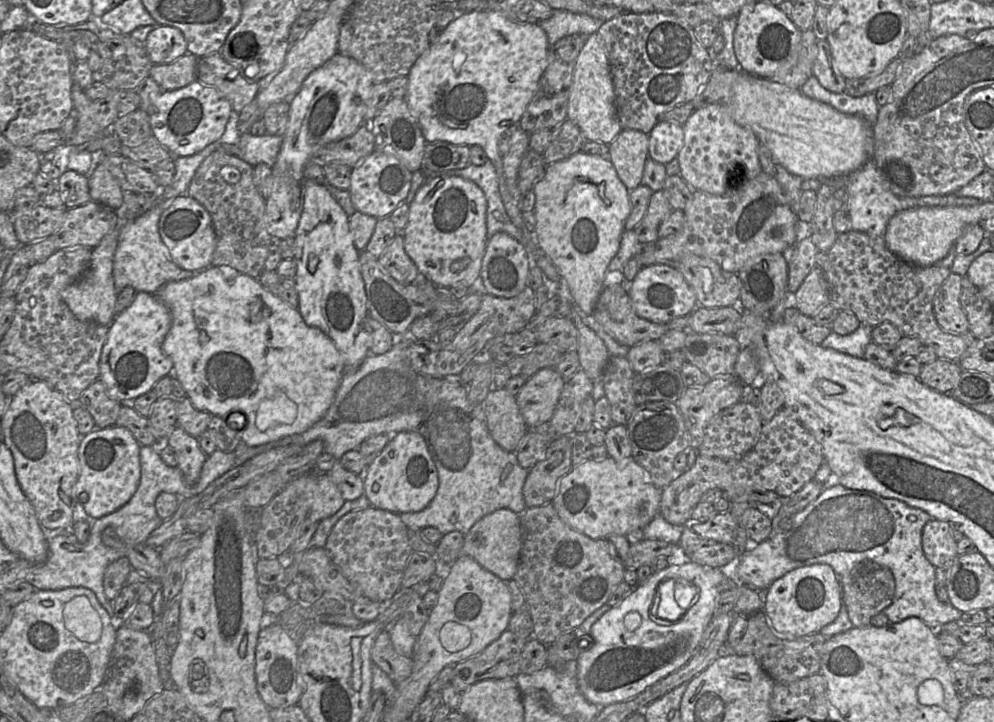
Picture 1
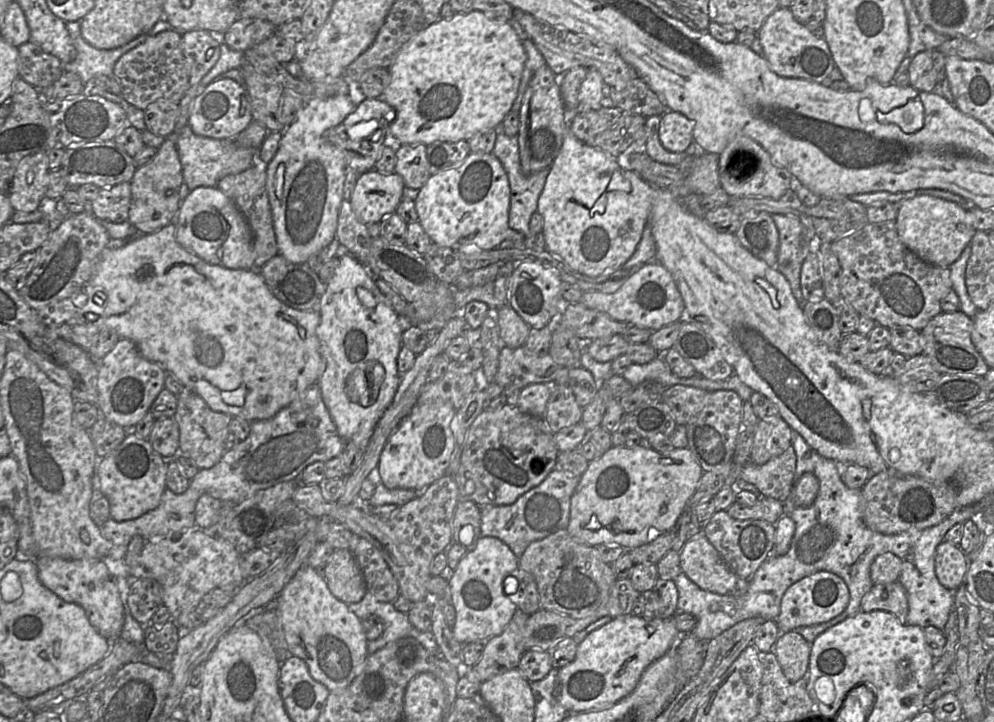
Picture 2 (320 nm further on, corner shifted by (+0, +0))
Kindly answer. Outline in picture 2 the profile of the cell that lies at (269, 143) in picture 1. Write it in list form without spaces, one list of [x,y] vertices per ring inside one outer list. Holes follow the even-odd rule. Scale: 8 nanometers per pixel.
[[[185,125],[179,132],[176,142],[182,166],[183,181],[190,191],[200,187],[216,187],[225,176],[241,173],[255,163],[259,149],[238,147],[232,139],[212,139],[198,136],[190,126]]]

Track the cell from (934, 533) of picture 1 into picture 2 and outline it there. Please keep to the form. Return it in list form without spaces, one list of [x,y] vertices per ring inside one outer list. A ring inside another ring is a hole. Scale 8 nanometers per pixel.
[[[943,540],[935,554],[935,572],[939,582],[951,591],[957,590],[965,583],[971,561],[958,545]]]

